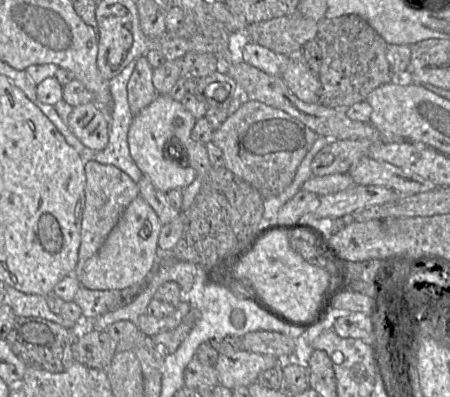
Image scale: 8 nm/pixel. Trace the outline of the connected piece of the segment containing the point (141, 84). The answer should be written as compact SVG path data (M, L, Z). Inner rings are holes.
M146 55L137 58L136 66L127 84L128 102L133 115L137 115L147 107L158 95L152 82L152 76L153 68Z

